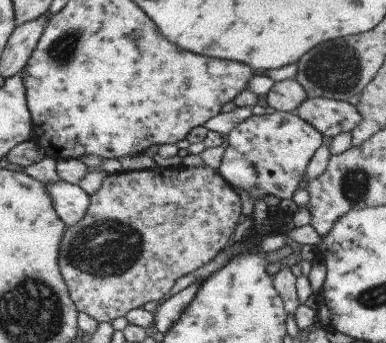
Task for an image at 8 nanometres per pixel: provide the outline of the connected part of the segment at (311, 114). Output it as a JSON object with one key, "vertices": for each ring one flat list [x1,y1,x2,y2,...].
{"vertices":[[308,97,297,113,329,140,341,132,349,132,362,122,362,115,353,105,323,97]]}

